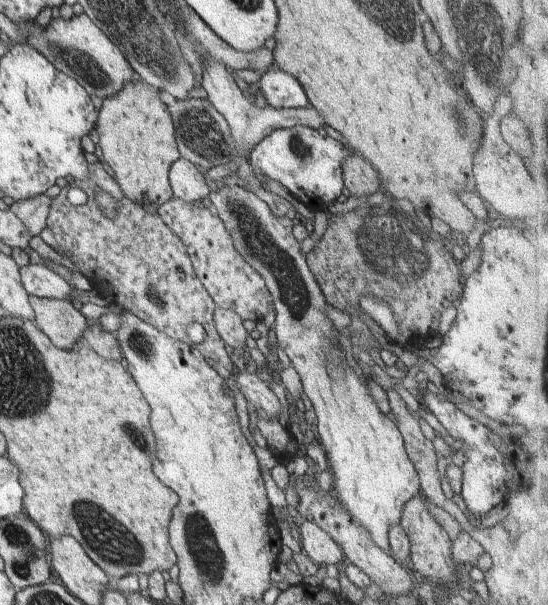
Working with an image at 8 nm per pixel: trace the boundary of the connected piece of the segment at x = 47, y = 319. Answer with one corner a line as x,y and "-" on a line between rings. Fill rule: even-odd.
31,296
30,303
34,310
34,323
57,348
70,349
83,336
88,319
72,302
57,297

